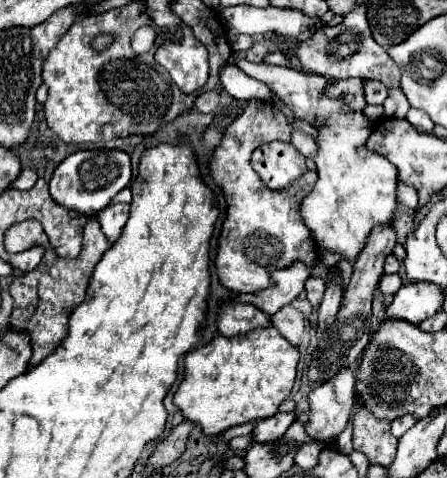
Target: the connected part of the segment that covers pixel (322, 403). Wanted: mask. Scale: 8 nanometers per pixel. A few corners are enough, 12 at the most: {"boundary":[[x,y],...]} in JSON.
{"boundary":[[341,367],[309,393],[305,431],[329,447],[345,429],[355,375]]}

